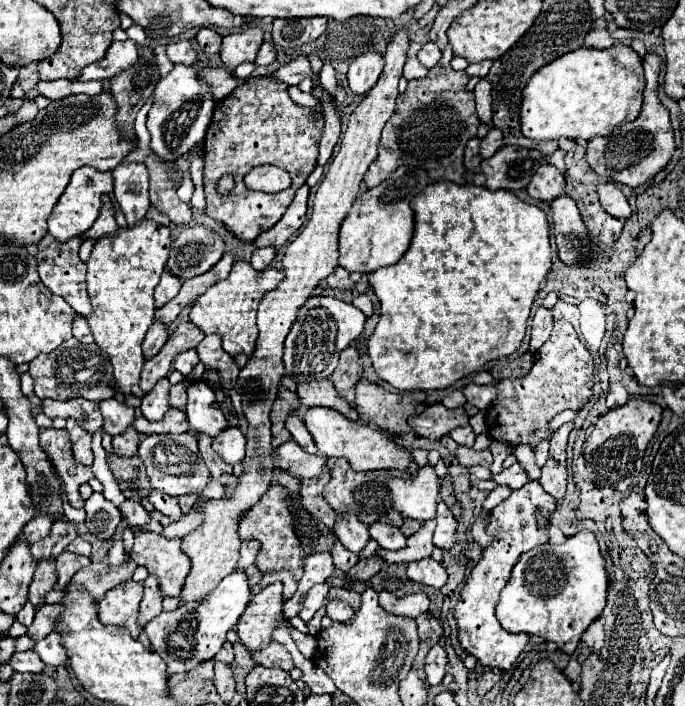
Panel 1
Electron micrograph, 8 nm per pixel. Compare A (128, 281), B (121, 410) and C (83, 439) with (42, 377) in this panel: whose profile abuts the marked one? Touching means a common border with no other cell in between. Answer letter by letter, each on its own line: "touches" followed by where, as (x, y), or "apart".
A: touches (110, 363)
B: touches (105, 398)
C: apart

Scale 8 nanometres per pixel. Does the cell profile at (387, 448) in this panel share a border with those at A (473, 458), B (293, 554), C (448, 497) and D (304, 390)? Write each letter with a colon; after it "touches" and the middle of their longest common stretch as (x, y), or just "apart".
A: apart
B: apart
C: apart
D: touches (334, 410)

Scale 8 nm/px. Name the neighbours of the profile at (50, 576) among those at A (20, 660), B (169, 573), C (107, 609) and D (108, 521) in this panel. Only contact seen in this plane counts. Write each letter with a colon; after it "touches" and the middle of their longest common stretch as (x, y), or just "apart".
A: apart
B: apart
C: apart
D: apart

